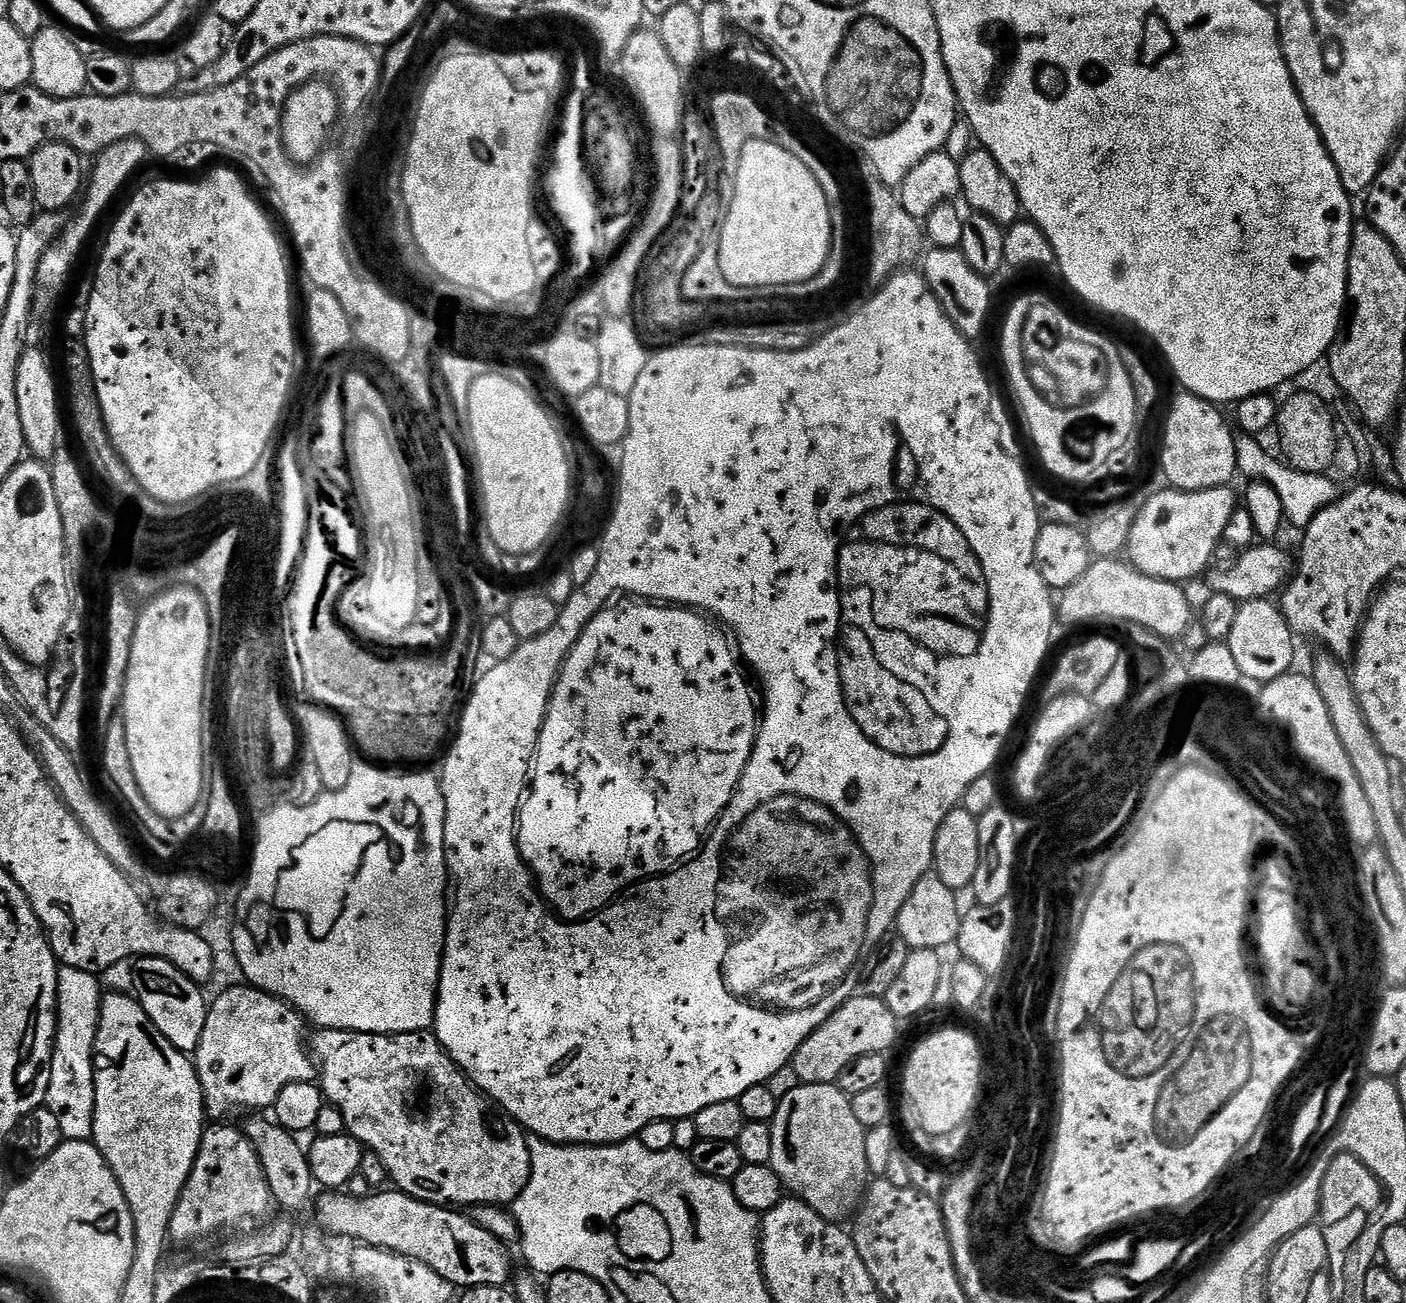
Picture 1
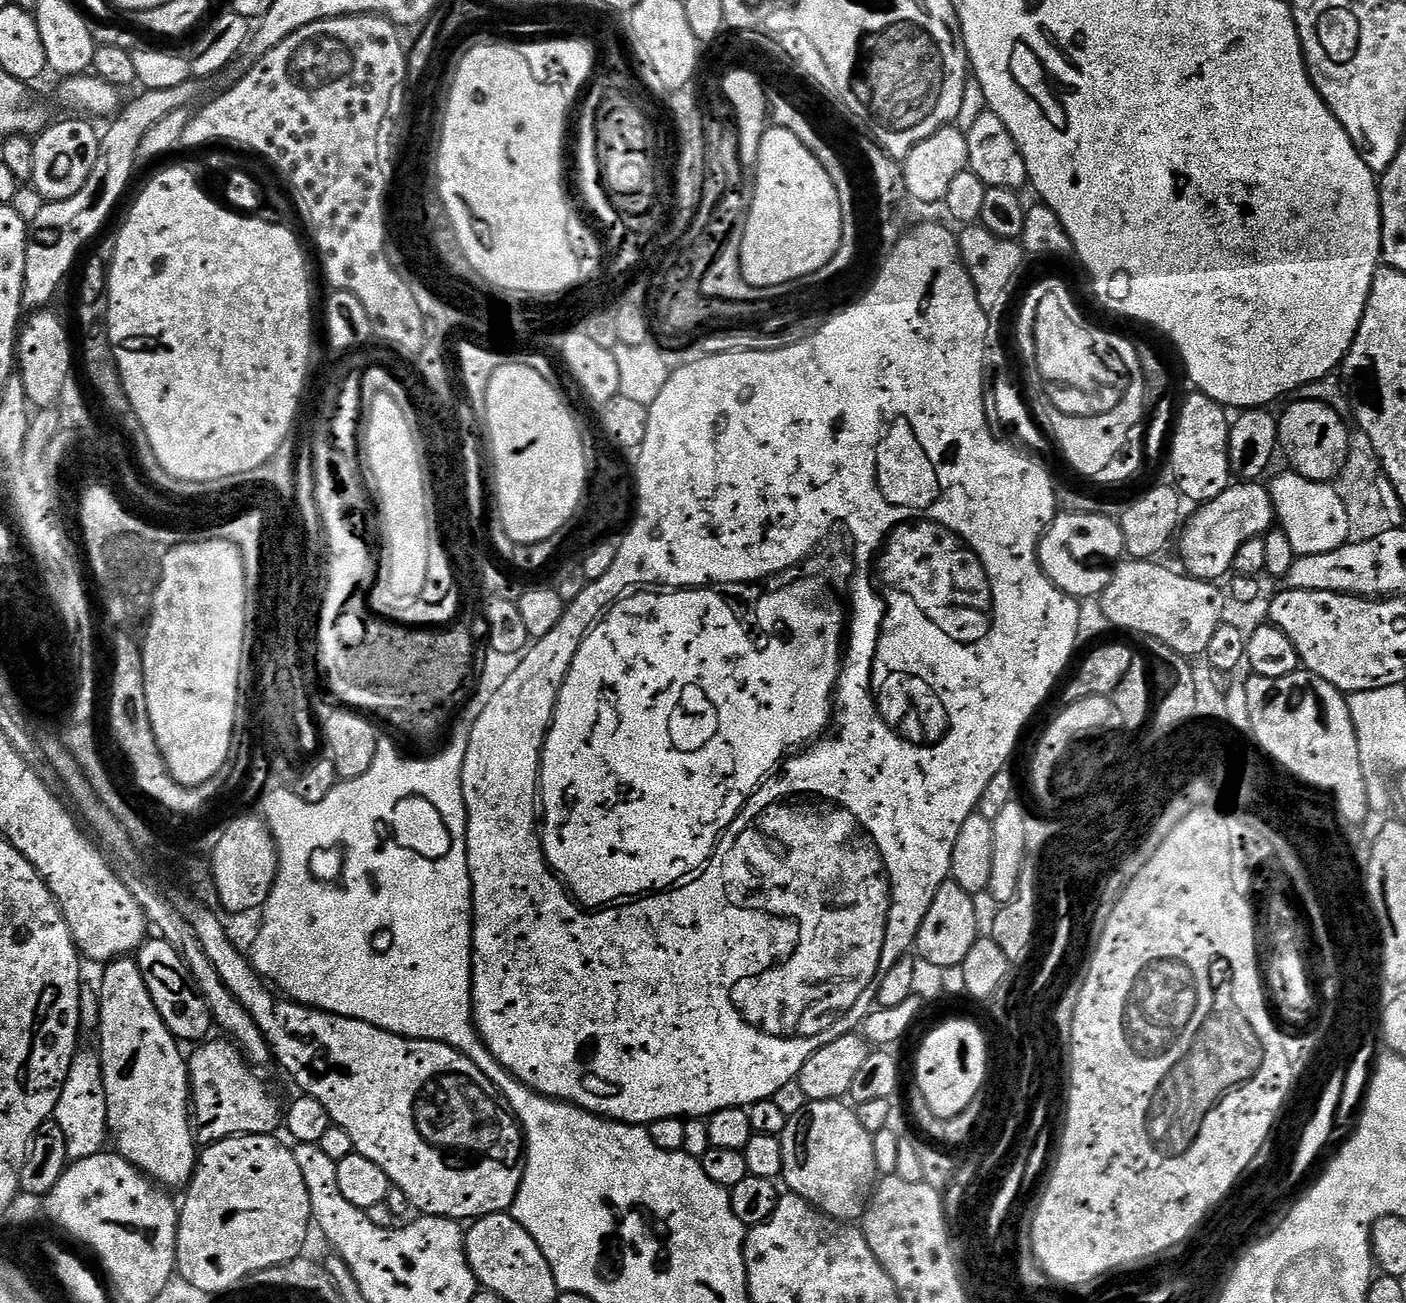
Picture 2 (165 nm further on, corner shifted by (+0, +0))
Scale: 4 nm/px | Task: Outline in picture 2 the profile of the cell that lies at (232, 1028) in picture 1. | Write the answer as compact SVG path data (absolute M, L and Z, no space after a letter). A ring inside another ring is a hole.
M216 1040L213 1044L201 1043L197 1047L201 1048L187 1057L190 1108L195 1123L199 1125L199 1139L212 1142L217 1138L228 1140L232 1136L275 1133L275 1128L282 1124L282 1104L280 1108L275 1094L266 1085L260 1084L259 1078L252 1073L253 1065L242 1055L241 1049L235 1043L224 1040Z

